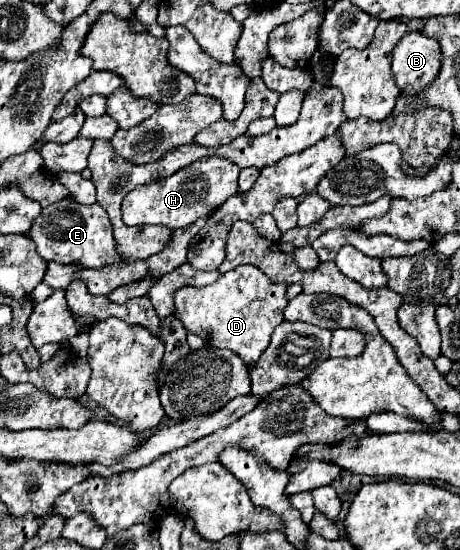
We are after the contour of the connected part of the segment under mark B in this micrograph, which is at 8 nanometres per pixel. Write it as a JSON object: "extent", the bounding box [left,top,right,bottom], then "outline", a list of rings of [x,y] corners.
{"extent":[391,33,439,95],"outline":[[[407,33],[393,49],[391,71],[403,95],[429,85],[439,71],[439,43],[423,33]]]}

